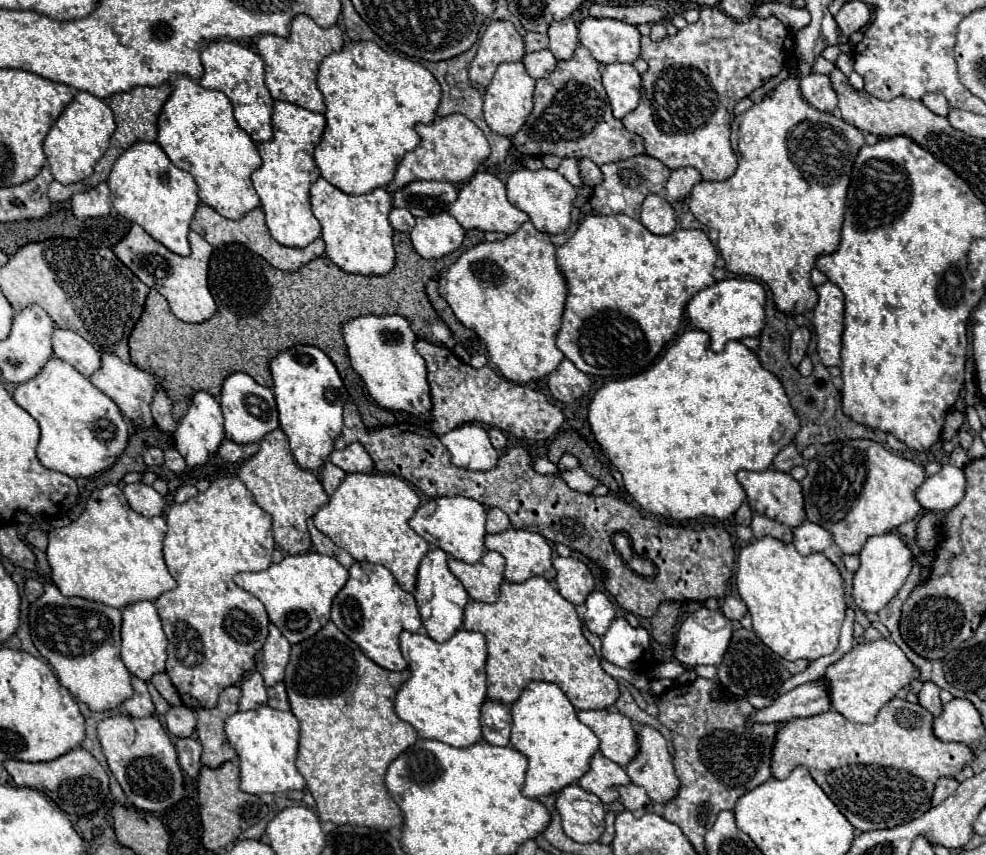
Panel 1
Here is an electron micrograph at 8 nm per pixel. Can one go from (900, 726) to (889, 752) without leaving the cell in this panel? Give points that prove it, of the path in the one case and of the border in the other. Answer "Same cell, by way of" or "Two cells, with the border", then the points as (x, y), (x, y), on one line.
Same cell, by way of (891, 739)

